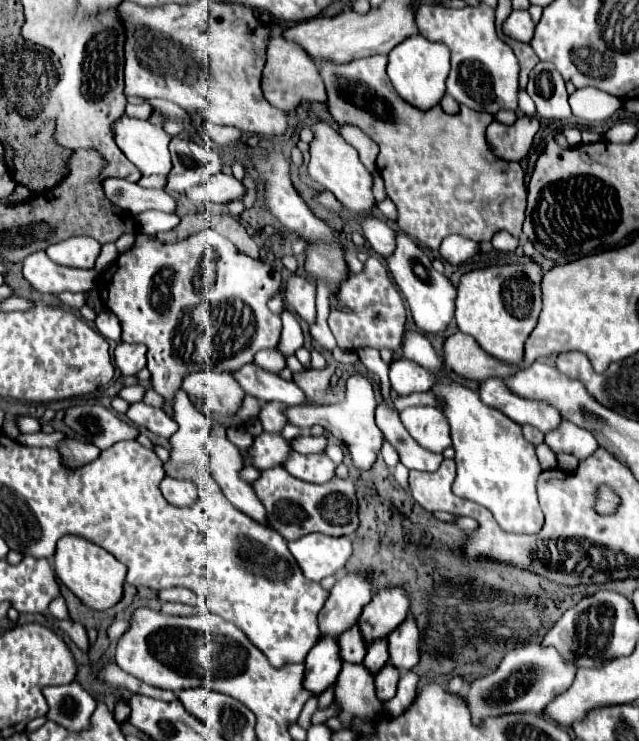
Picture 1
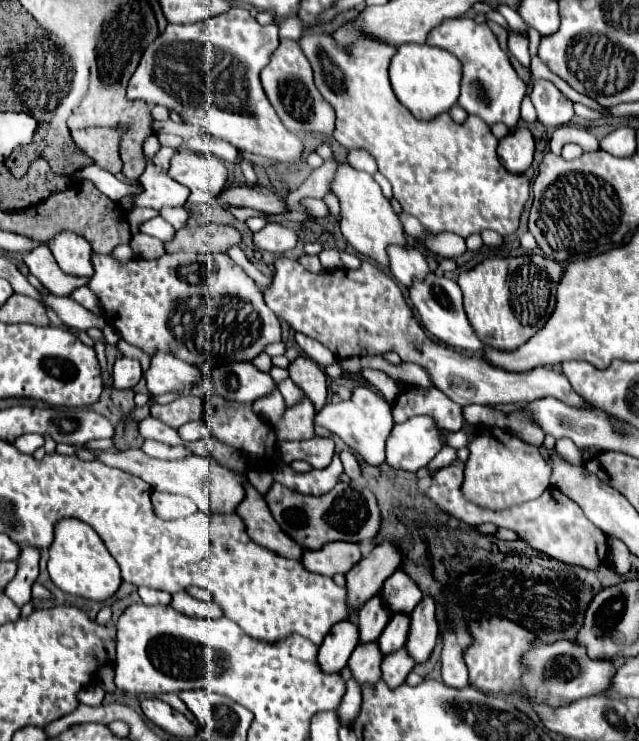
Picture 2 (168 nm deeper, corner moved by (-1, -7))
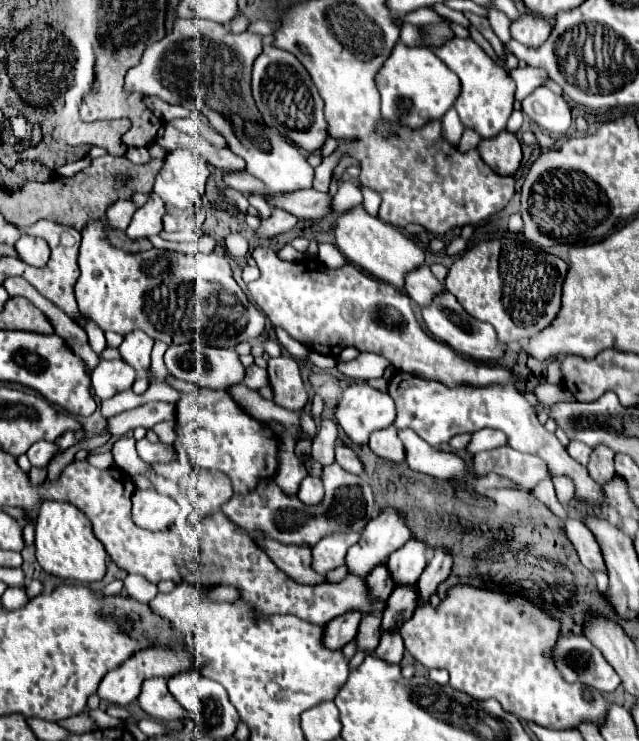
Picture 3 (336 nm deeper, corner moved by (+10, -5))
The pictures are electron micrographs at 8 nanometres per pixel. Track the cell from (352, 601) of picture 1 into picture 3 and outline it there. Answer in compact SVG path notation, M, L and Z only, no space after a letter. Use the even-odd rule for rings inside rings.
M386 509L368 521L360 541L350 547L344 565L348 567L348 573L364 579L374 567L388 561L388 557L406 541L410 541L410 531L404 525L402 515L394 509Z

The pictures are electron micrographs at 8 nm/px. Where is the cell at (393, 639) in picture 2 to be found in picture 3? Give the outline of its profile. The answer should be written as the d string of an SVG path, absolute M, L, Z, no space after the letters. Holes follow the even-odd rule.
M394 587L392 595L386 601L384 613L382 613L382 631L396 631L404 621L412 617L416 609L416 587L404 589L404 587Z

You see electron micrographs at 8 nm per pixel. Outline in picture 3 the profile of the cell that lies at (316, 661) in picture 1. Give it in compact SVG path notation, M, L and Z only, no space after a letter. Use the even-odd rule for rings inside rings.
M352 611L352 613L344 613L344 615L336 617L332 623L328 623L324 627L322 645L330 651L340 651L346 643L354 641L360 619L362 619L360 611Z

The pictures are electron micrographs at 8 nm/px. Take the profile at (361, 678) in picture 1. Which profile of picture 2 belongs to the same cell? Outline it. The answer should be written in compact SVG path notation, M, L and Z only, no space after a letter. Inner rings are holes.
M377 641L375 643L359 643L349 659L349 669L353 671L353 677L363 683L375 683L381 679L381 661L383 655L379 651Z

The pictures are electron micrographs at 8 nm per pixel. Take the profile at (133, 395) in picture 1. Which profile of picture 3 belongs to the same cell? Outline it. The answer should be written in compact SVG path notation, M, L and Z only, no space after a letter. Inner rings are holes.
M186 343L186 345L174 345L168 347L164 353L164 363L170 371L172 377L200 385L200 387L210 387L210 389L228 389L236 383L242 383L246 369L238 359L238 353L234 349L212 349L196 343Z

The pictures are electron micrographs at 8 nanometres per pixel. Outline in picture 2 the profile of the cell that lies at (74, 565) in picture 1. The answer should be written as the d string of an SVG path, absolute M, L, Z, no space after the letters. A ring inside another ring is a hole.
M67 517L59 519L55 523L55 539L49 547L49 575L51 581L73 595L93 599L93 601L105 601L111 597L119 585L121 585L121 573L117 561L111 557L107 547L103 545L101 537L91 531L91 527L79 519Z

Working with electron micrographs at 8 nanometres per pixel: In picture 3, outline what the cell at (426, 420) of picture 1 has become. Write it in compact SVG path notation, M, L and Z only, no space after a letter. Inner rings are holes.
M394 425L372 433L368 447L382 459L388 459L388 461L394 461L394 463L406 461L406 449L404 449L404 443L400 441L398 429Z

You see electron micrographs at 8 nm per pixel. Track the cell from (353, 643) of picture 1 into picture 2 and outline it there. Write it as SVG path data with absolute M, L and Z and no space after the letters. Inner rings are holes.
M379 595L369 599L357 613L359 641L361 643L377 641L389 619L391 615L387 615L387 607L383 607L383 599L379 599Z

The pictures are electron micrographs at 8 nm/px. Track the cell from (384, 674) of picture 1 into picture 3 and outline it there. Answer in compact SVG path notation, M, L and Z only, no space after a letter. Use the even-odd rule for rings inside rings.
M398 631L392 633L382 633L380 645L376 647L376 657L386 661L386 663L400 663L404 655L404 641Z

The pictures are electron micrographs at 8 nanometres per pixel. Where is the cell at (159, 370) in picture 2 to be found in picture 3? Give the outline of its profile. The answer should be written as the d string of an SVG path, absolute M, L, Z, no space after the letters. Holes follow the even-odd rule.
M132 331L124 335L122 345L118 347L122 359L134 367L138 375L144 375L150 369L150 351L154 341L144 331Z

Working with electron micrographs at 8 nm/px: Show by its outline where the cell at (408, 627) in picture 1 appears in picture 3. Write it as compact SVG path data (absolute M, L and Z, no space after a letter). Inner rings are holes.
M436 549L432 561L424 567L416 587L418 587L418 605L424 605L430 601L430 595L436 591L436 587L448 577L452 567L452 555L444 553L444 549Z

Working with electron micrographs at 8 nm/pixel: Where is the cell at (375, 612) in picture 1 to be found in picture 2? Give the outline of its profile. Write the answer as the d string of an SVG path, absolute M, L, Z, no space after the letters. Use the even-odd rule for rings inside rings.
M397 569L383 585L381 597L391 613L411 613L415 605L421 601L423 593L417 583L403 571Z

